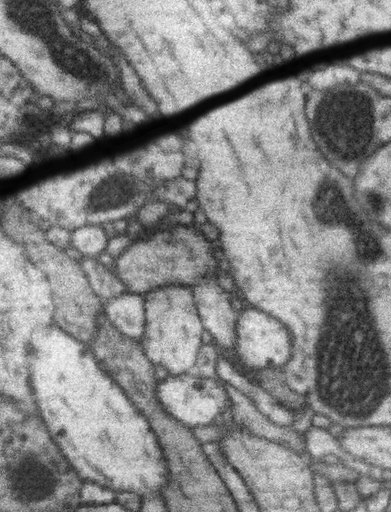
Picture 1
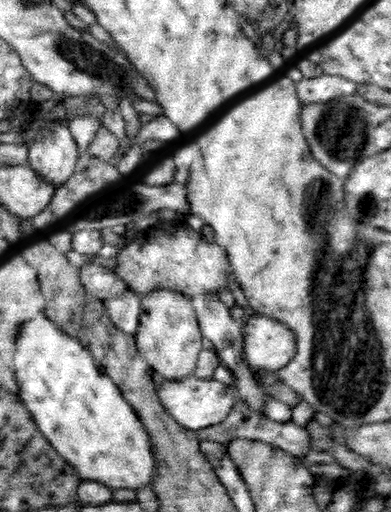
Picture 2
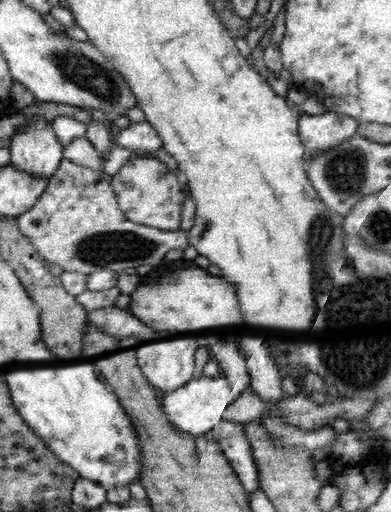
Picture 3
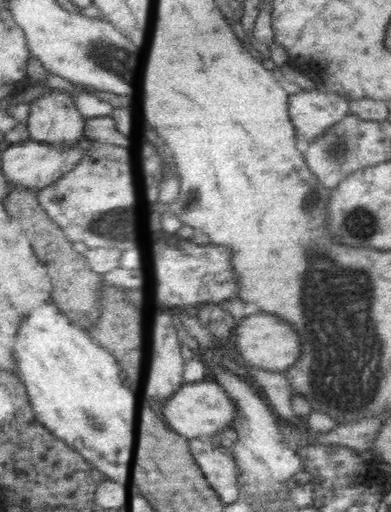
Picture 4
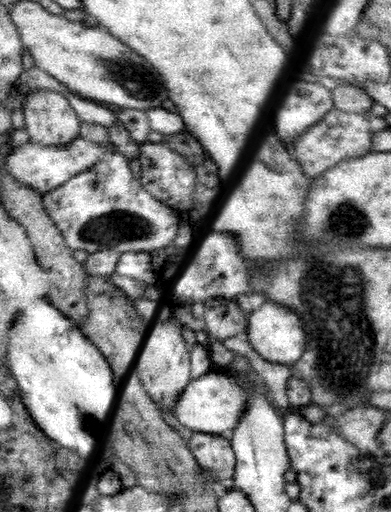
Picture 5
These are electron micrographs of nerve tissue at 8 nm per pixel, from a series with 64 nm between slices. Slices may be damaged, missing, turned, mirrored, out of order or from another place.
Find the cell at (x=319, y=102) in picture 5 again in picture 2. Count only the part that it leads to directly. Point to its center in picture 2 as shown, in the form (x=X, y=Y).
(x=315, y=91)

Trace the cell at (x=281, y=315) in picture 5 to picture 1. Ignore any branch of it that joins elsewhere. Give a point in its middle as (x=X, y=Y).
(x=263, y=341)

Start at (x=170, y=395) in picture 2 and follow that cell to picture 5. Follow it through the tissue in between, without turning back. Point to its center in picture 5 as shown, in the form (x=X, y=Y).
(x=212, y=403)

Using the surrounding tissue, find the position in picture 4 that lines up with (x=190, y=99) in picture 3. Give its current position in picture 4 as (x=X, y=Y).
(x=177, y=76)

